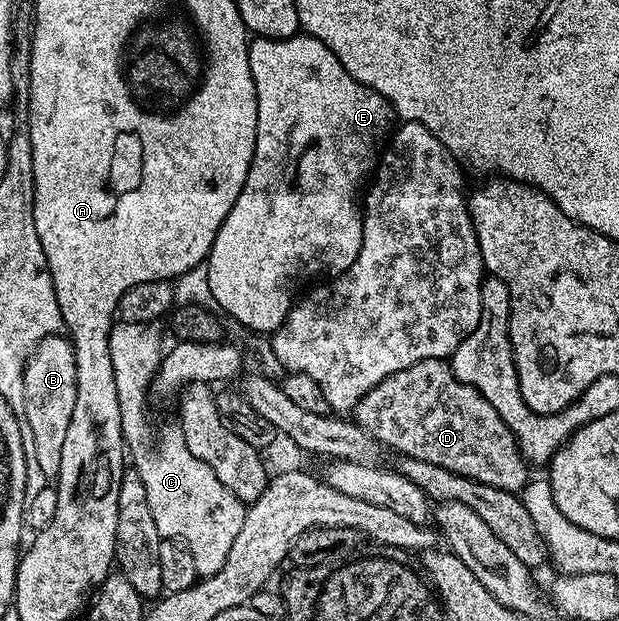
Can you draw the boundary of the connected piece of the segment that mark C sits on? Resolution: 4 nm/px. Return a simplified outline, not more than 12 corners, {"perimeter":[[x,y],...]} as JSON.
{"perimeter":[[115,324],[122,437],[164,539],[199,578],[224,567],[247,506],[181,432],[150,418],[154,325]]}

